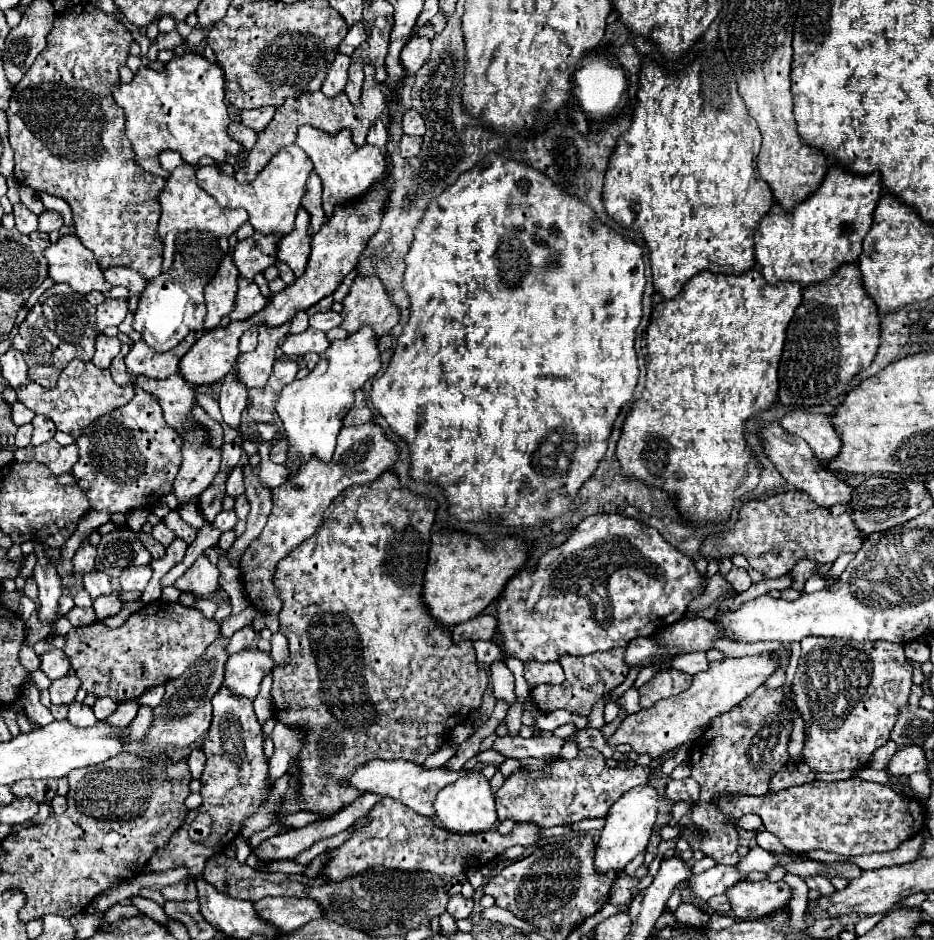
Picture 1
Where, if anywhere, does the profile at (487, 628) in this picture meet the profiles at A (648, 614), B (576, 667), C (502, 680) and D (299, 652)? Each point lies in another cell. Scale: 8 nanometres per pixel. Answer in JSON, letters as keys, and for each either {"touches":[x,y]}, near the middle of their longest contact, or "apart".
{"A":{"touches":[481,639]},"B":"apart","C":"apart","D":{"touches":[458,642]}}

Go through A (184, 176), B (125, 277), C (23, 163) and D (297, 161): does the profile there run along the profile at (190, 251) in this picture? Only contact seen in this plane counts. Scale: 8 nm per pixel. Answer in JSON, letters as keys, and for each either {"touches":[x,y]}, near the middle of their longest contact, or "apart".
{"A":{"touches":[199,230]},"B":{"touches":[138,297]},"C":{"touches":[154,277]},"D":"apart"}

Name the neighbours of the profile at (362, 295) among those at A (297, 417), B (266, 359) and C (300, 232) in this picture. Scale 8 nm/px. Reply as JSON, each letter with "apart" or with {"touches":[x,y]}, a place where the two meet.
{"A":{"touches":[371,330]},"B":"apart","C":"apart"}

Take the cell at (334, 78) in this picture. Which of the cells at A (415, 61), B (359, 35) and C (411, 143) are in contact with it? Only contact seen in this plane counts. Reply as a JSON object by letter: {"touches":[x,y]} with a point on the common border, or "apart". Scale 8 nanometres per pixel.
{"A":"apart","B":{"touches":[344,54]},"C":"apart"}

